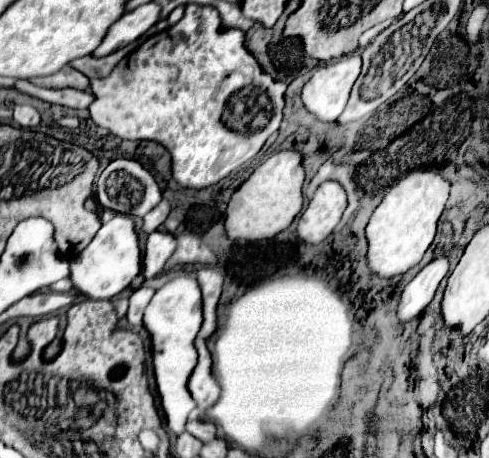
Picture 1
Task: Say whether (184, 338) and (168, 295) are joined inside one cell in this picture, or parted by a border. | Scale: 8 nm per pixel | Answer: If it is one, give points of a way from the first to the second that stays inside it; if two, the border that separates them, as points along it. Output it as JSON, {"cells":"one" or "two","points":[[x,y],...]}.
{"cells":"one","points":[[175,298]]}

